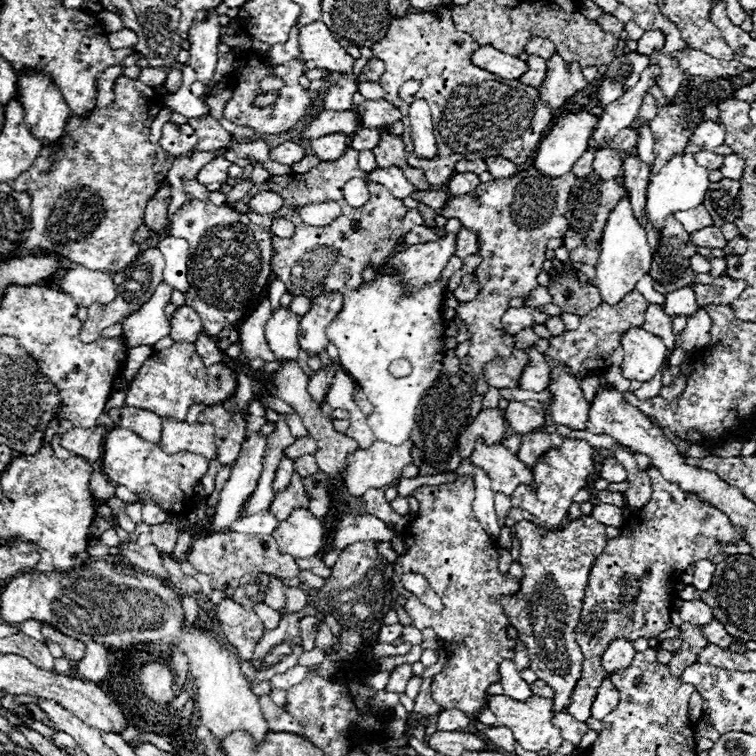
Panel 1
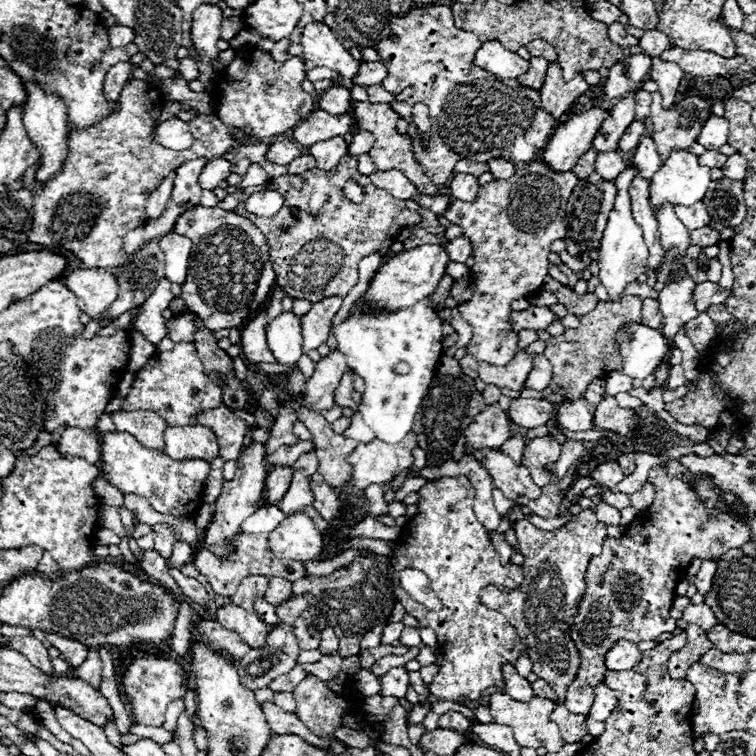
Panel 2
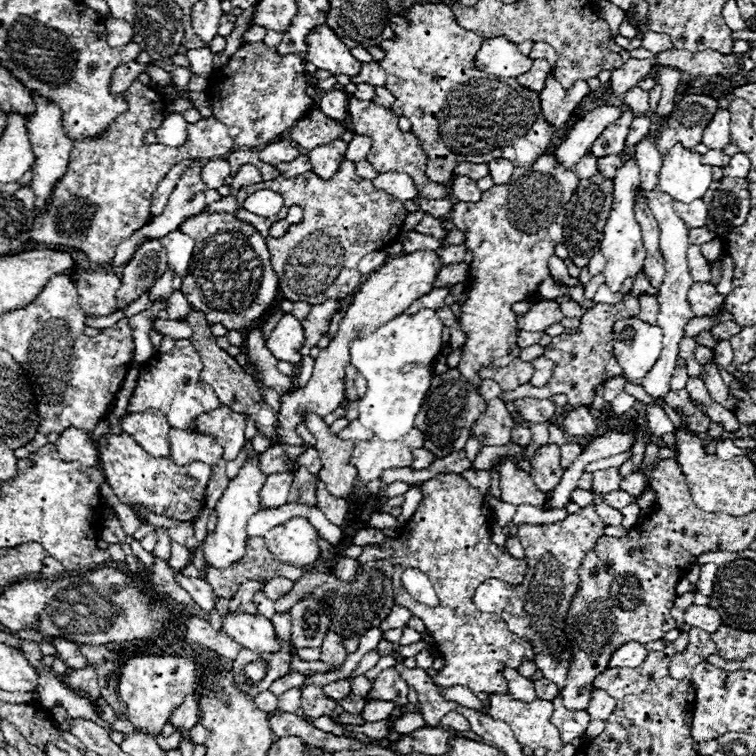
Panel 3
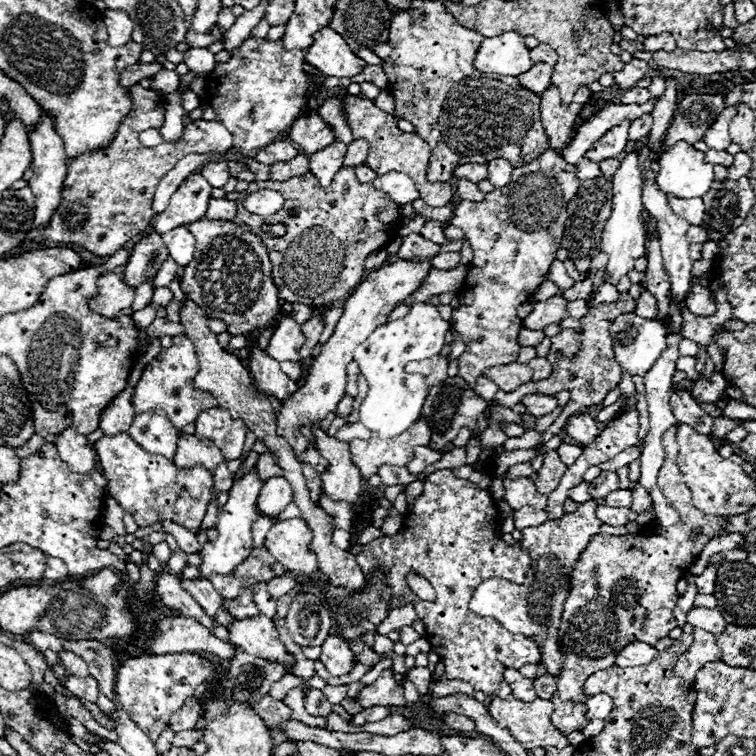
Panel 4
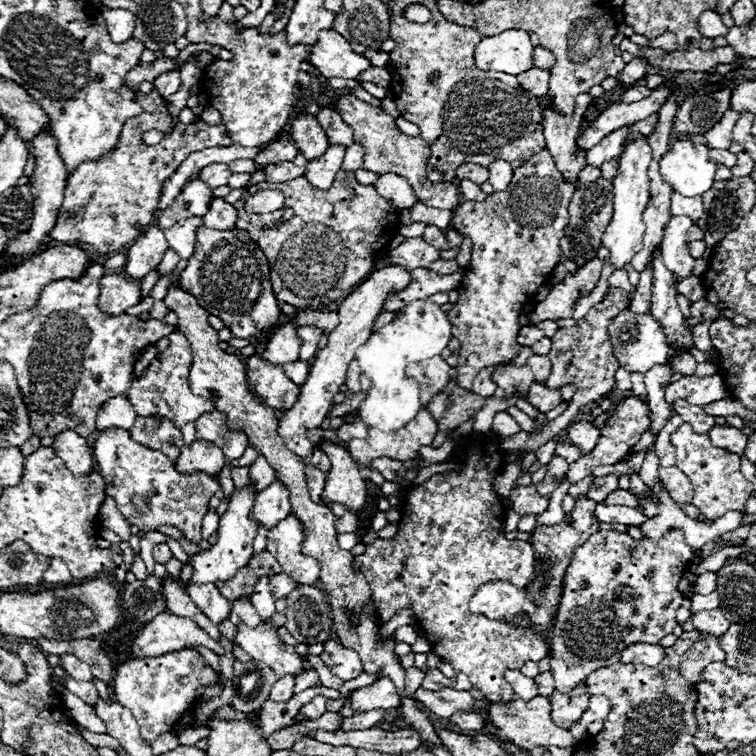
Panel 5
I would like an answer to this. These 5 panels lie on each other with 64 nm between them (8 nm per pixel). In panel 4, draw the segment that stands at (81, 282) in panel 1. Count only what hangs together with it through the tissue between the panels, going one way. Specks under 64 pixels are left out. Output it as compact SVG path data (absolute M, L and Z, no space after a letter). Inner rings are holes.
M104 274L98 280L98 296L90 302L90 308L102 316L116 316L120 310L130 308L134 302L136 290L126 286L120 274Z

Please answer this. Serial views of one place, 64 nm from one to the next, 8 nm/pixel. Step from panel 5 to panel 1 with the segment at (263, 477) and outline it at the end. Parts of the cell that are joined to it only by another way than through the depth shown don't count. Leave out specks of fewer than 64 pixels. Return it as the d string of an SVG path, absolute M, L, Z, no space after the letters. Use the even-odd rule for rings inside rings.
M306 436L306 438L298 438L292 446L288 446L286 450L284 450L284 458L290 458L290 460L296 460L296 458L300 458L300 456L306 456L306 454L316 454L316 442L310 438L310 436Z

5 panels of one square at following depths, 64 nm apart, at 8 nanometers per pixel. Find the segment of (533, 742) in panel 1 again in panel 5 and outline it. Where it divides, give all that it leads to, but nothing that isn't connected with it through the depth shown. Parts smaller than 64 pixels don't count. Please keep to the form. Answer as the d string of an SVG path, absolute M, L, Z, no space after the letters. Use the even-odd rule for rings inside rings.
M536 696L530 702L510 700L510 702L506 702L506 706L494 702L488 708L490 722L494 722L498 732L504 738L508 738L510 742L514 742L516 746L524 748L524 750L532 750L534 746L558 746L558 748L572 748L572 746L576 746L576 740L574 740L572 732L568 728L556 726L552 722L552 718L550 718L550 712L552 712L552 704L544 696Z

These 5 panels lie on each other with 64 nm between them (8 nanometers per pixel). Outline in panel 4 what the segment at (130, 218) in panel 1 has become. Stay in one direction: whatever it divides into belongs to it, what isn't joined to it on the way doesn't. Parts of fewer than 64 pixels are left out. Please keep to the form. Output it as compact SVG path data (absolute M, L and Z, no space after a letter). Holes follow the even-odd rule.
M140 84L130 88L130 98L134 102L134 114L128 114L122 120L112 146L78 156L70 164L68 176L64 178L62 202L52 214L50 224L40 232L44 240L80 244L96 256L112 256L126 242L134 240L134 236L148 232L150 222L156 218L152 202L158 180L162 180L178 160L192 152L224 152L232 148L232 134L218 120L190 122L178 142L162 142L154 148L146 148L140 144L138 134L149 128L164 126L162 98L158 92L144 90Z

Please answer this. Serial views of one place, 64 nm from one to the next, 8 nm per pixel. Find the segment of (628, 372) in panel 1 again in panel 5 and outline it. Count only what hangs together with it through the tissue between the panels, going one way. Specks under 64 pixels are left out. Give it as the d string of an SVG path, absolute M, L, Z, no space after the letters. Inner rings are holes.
M620 310L620 314L608 326L614 356L628 372L648 372L654 364L666 364L668 344L664 342L664 332L660 324L650 314L634 314L632 310Z

